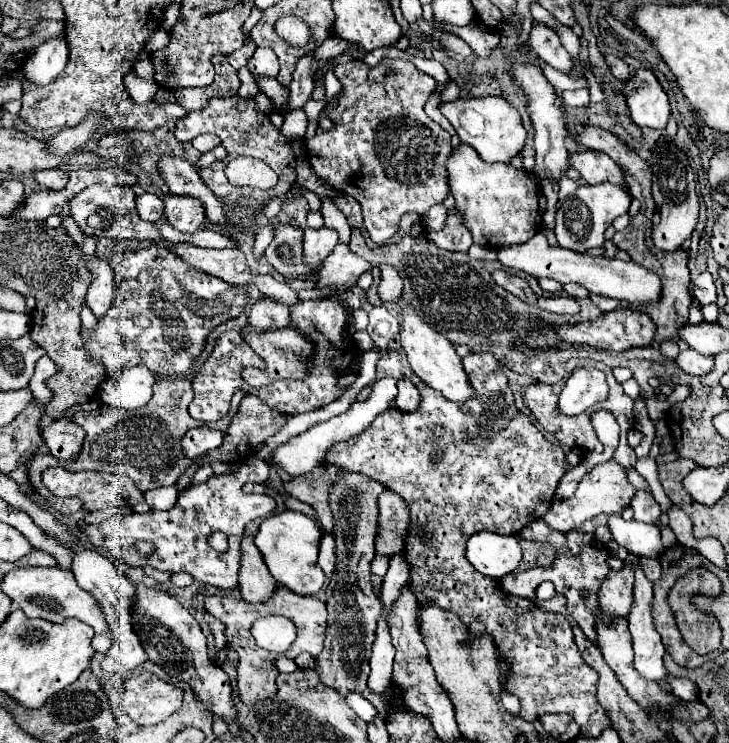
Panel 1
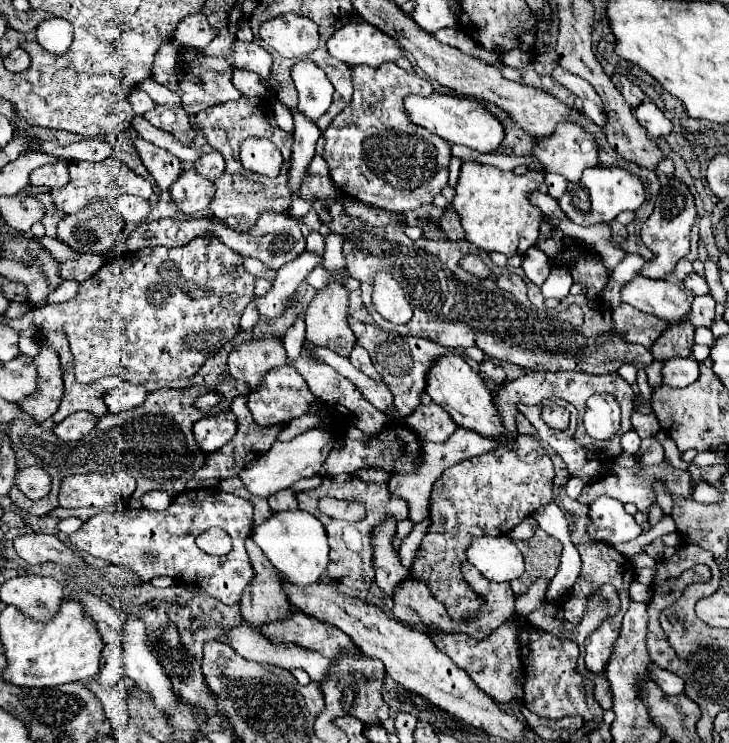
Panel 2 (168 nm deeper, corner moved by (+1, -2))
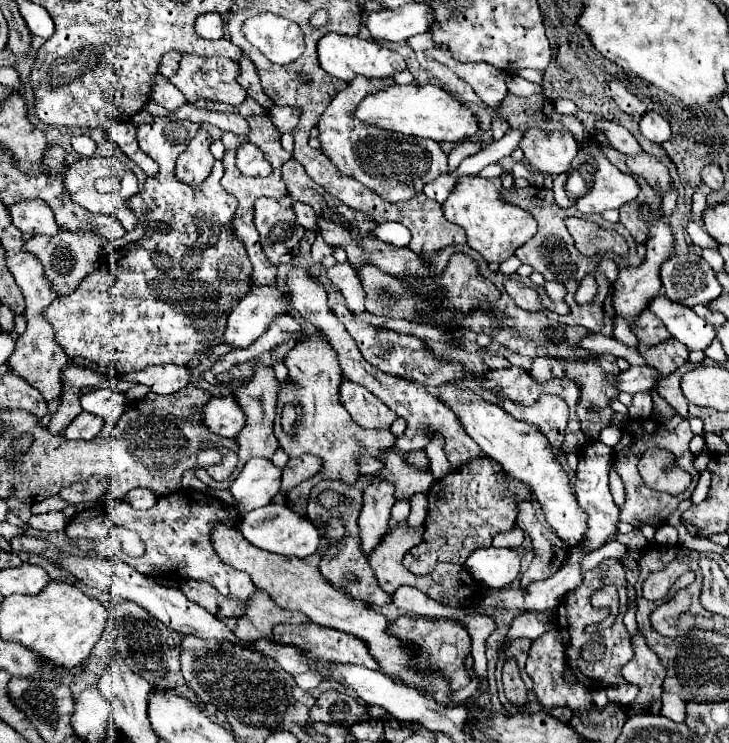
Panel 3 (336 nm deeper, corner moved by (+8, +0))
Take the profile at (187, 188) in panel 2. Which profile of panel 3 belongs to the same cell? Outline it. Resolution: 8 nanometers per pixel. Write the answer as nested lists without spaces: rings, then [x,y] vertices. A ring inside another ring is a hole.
[[[199,131],[199,135],[195,135],[187,149],[179,155],[177,165],[175,165],[175,177],[191,187],[199,187],[211,173],[211,167],[215,163],[213,155],[209,153],[209,133]]]

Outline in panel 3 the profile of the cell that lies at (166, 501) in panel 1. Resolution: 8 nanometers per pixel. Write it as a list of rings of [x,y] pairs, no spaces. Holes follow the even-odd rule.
[[[139,487],[139,489],[133,489],[131,493],[127,493],[125,501],[127,501],[133,509],[151,509],[151,507],[155,505],[157,497],[155,497],[153,491]]]

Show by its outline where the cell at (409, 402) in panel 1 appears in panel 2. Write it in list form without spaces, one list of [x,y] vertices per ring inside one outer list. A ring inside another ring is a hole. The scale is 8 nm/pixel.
[[[436,403],[420,405],[412,415],[406,417],[406,423],[410,429],[418,431],[418,437],[422,441],[436,441],[436,443],[438,441],[444,443],[446,437],[450,437],[458,429],[452,417]]]

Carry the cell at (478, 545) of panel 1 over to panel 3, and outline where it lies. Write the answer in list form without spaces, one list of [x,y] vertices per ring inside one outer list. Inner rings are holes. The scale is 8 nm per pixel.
[[[481,547],[465,561],[467,571],[485,589],[499,589],[519,577],[519,555],[515,549]]]

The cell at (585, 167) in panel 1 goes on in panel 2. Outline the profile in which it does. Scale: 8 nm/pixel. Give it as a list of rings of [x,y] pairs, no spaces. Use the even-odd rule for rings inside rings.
[[[560,123],[554,135],[536,141],[532,157],[542,163],[544,171],[564,175],[574,183],[578,183],[584,169],[600,163],[596,139],[576,123]]]

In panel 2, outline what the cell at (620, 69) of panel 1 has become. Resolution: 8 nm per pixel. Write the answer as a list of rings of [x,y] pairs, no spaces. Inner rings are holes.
[[[612,75],[614,77],[614,81],[616,81],[616,87],[620,89],[620,93],[622,93],[622,97],[626,99],[626,103],[634,109],[634,107],[638,107],[638,103],[644,103],[646,101],[646,95],[644,95],[644,91],[636,85],[636,83],[632,83],[628,77],[624,77],[624,75]]]

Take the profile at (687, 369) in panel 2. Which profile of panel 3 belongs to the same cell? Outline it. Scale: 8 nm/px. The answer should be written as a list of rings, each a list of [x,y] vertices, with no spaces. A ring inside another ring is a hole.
[[[649,365],[643,367],[629,367],[627,371],[621,371],[617,377],[617,389],[619,391],[627,391],[631,395],[639,393],[639,391],[651,391],[651,387],[655,385],[655,381],[661,375],[657,373],[657,369],[651,369]]]

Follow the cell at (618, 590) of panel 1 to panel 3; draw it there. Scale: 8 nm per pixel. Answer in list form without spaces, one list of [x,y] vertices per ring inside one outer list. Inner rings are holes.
[[[637,631],[631,637],[631,643],[633,643],[635,655],[627,665],[623,665],[621,675],[627,683],[637,685],[641,693],[629,705],[631,711],[627,711],[627,707],[621,707],[621,709],[625,711],[627,717],[633,717],[637,713],[659,715],[661,713],[661,693],[663,693],[661,685],[665,681],[665,669],[659,657],[647,647],[641,631]]]

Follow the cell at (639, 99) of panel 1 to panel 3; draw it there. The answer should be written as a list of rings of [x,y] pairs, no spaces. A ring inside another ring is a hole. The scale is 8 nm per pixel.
[[[647,111],[641,117],[639,131],[653,143],[665,143],[669,139],[669,123],[655,111]]]

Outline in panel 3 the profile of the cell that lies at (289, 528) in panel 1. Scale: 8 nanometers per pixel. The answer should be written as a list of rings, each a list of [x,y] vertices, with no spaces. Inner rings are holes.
[[[269,503],[267,507],[259,507],[255,511],[247,511],[239,521],[239,531],[251,545],[259,549],[287,557],[299,557],[299,559],[313,555],[319,549],[319,541],[321,541],[321,535],[311,521],[297,515],[287,505],[275,505],[275,503]]]

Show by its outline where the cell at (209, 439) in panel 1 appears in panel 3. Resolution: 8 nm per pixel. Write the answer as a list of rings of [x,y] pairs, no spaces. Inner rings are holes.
[[[217,395],[211,397],[203,405],[203,425],[221,437],[235,437],[239,429],[245,425],[245,415],[229,395]]]

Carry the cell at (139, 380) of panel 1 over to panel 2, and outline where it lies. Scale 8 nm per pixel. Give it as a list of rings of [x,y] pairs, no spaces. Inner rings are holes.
[[[122,381],[120,387],[116,387],[114,391],[108,391],[104,395],[104,403],[108,407],[110,413],[114,415],[120,415],[120,413],[126,413],[134,407],[140,407],[146,399],[146,389],[142,385],[136,385],[136,383],[130,383],[130,381]]]

